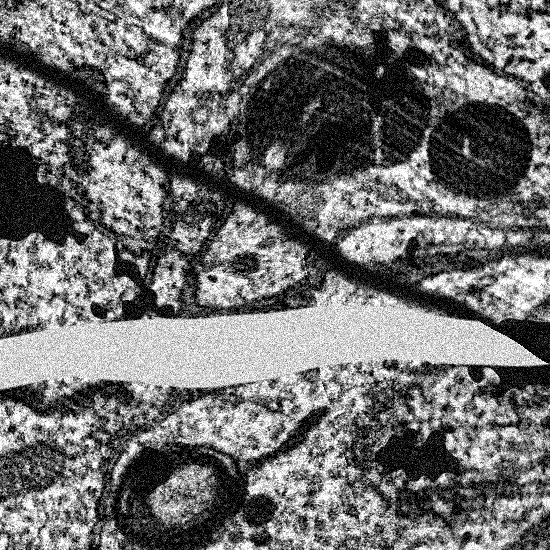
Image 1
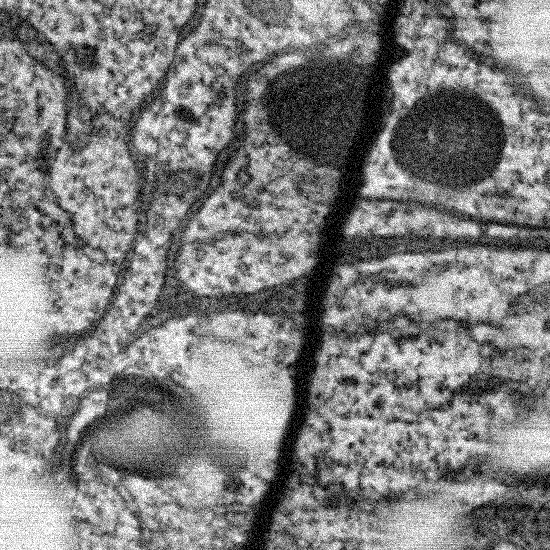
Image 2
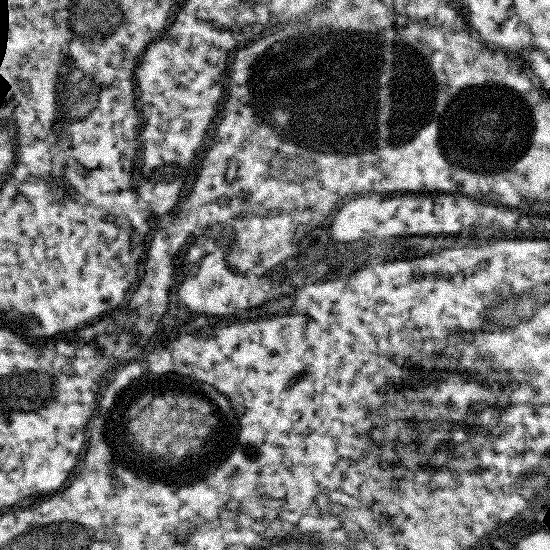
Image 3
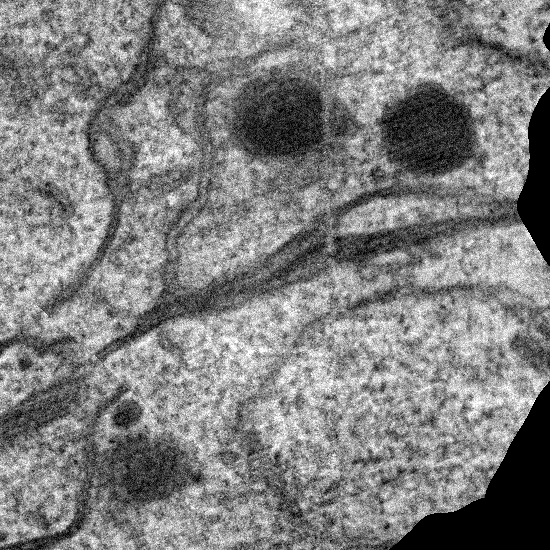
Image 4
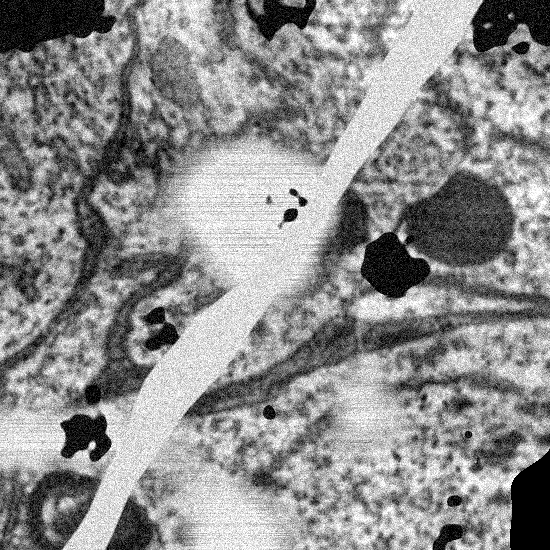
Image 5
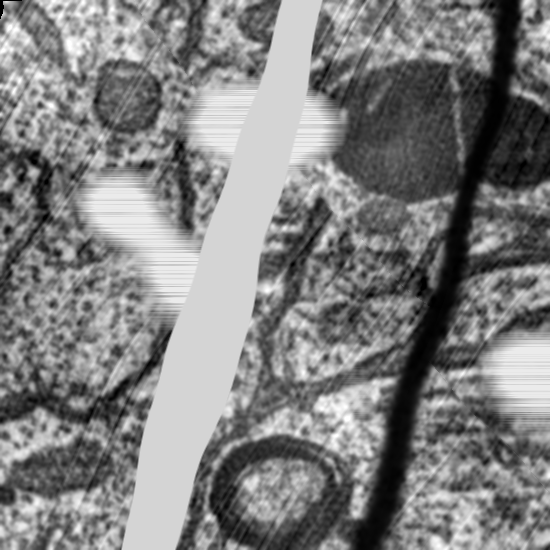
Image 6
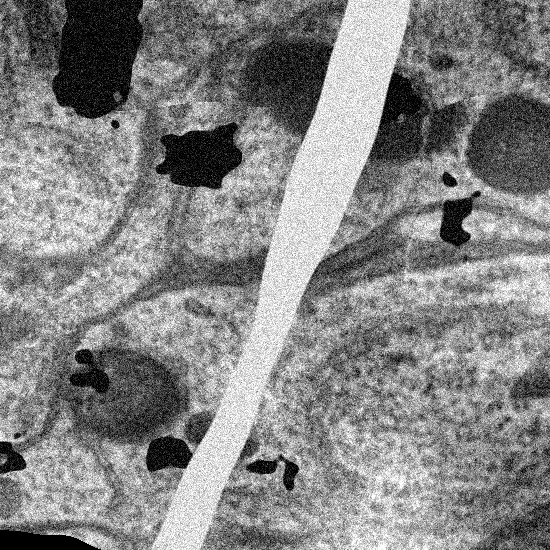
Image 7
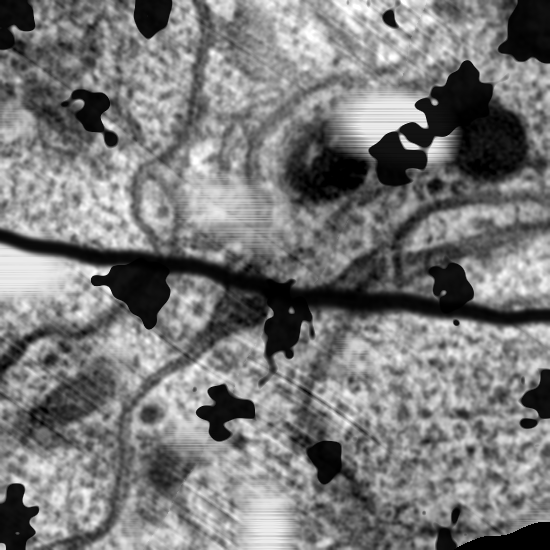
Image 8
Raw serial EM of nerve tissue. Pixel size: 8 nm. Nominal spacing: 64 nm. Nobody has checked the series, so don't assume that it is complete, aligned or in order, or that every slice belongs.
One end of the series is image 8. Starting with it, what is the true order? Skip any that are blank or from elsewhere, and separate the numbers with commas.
8, 4, 5, 7, 2, 1, 3, 6

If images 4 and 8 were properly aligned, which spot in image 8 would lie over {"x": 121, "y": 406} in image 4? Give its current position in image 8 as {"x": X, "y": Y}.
{"x": 147, "y": 402}

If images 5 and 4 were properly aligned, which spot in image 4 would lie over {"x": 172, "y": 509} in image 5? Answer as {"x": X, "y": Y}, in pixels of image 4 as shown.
{"x": 190, "y": 420}

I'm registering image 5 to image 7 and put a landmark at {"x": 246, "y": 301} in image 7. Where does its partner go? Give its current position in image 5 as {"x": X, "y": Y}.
{"x": 216, "y": 430}

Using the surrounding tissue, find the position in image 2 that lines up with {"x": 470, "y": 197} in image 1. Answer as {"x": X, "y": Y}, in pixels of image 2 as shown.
{"x": 435, "y": 184}

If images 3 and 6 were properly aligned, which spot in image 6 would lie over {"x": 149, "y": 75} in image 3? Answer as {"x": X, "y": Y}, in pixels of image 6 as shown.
{"x": 198, "y": 151}

